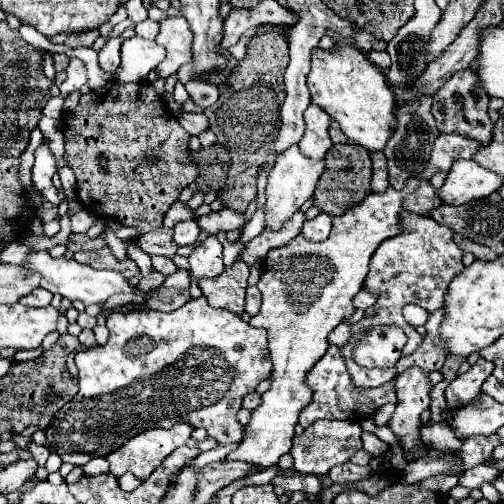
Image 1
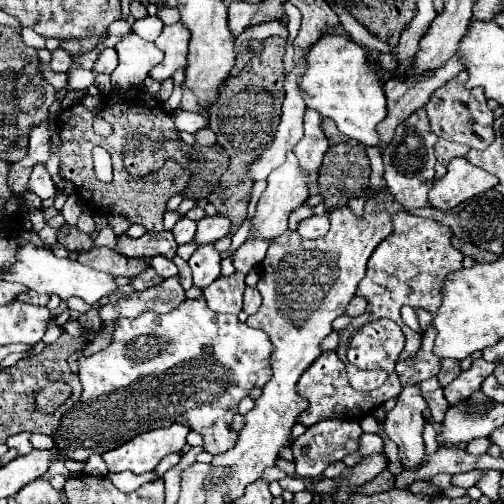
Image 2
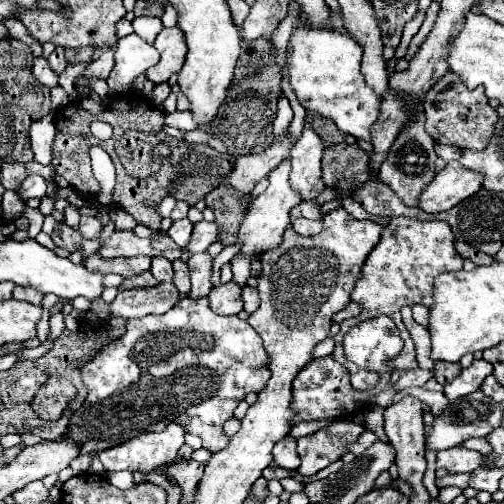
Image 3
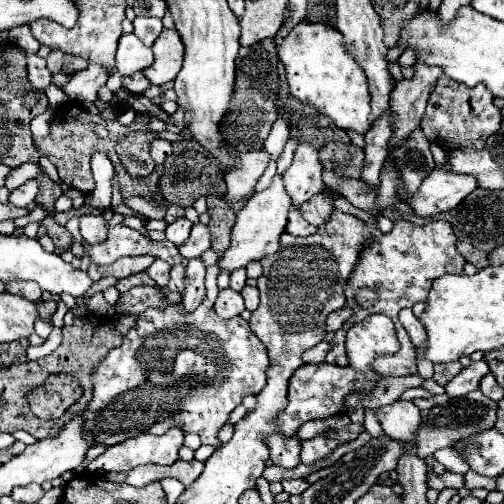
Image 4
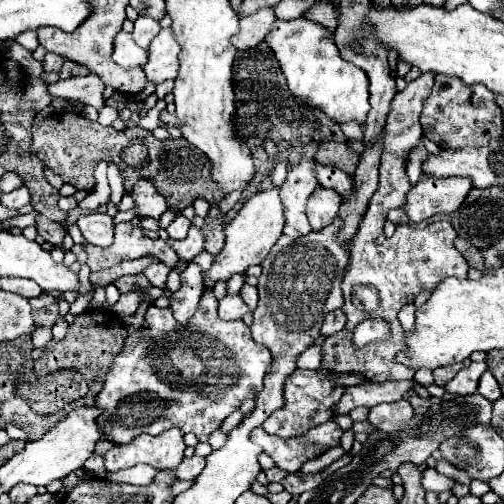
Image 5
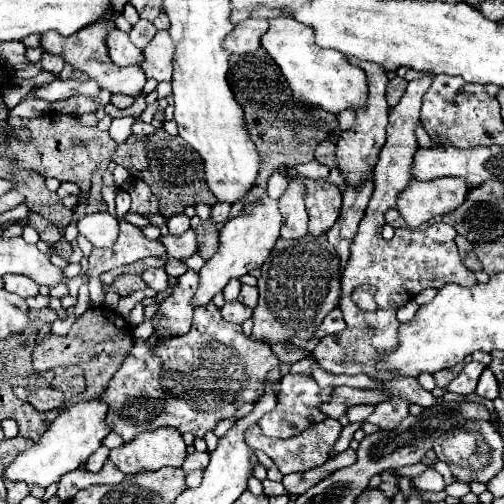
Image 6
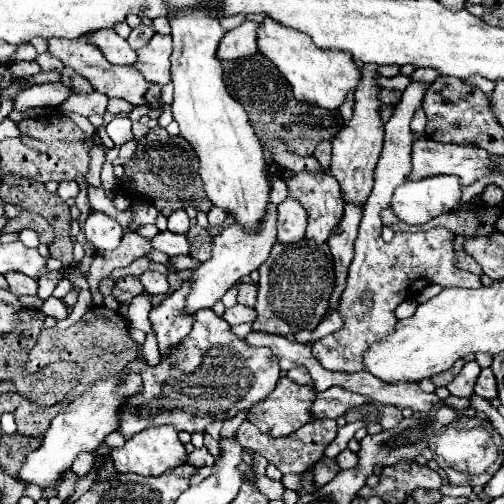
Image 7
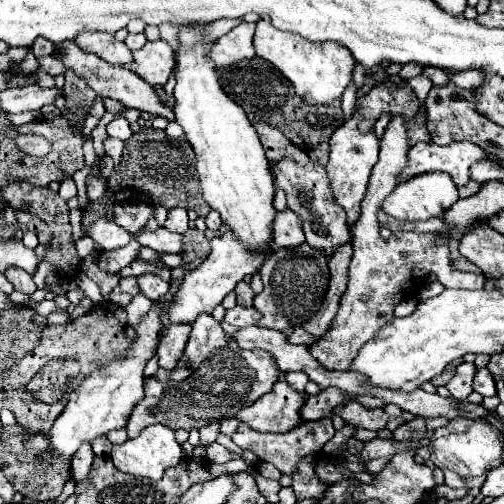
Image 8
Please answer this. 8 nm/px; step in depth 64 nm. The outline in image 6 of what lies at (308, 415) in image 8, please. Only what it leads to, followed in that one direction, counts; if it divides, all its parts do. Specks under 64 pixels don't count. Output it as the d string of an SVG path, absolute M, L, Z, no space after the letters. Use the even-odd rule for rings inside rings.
M338 386L332 390L332 400L322 404L322 412L328 418L340 418L346 414L346 410L350 406L358 406L358 404L380 404L382 400L388 400L388 396L384 392L376 392L376 390L356 390L356 388L348 388L348 386Z

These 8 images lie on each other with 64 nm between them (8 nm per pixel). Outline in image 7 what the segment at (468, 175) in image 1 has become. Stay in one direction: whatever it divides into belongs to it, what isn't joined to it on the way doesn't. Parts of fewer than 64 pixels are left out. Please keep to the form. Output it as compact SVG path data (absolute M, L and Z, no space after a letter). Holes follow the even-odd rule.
M432 176L428 180L404 182L400 188L394 190L390 208L406 224L426 224L430 218L456 208L460 204L460 196L462 196L460 190L462 190L462 186L456 180L456 176Z

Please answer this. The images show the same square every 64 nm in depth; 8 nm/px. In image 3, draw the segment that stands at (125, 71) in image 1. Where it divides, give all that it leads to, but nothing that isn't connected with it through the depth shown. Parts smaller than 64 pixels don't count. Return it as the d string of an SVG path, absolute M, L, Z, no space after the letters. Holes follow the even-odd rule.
M136 34L124 36L118 40L116 64L106 82L114 92L126 92L132 88L134 78L154 66L156 60L160 60L160 54L152 44Z

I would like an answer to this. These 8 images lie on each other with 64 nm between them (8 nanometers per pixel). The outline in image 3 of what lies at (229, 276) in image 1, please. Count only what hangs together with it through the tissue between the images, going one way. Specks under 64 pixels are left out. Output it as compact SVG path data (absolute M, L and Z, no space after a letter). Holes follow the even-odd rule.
M234 282L220 284L218 288L212 288L208 294L210 308L220 316L232 316L242 310L242 296L240 286Z

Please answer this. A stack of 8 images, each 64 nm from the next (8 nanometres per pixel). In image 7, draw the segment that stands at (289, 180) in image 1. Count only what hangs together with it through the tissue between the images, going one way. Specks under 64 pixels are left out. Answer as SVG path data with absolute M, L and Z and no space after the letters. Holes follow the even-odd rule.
M268 206L268 214L262 220L260 232L246 232L238 224L232 224L212 240L212 258L202 262L194 274L188 278L192 282L190 294L186 296L184 314L196 314L200 308L212 308L216 300L220 300L232 286L240 282L242 276L250 274L252 270L258 270L270 256L270 248L276 242L276 206Z

